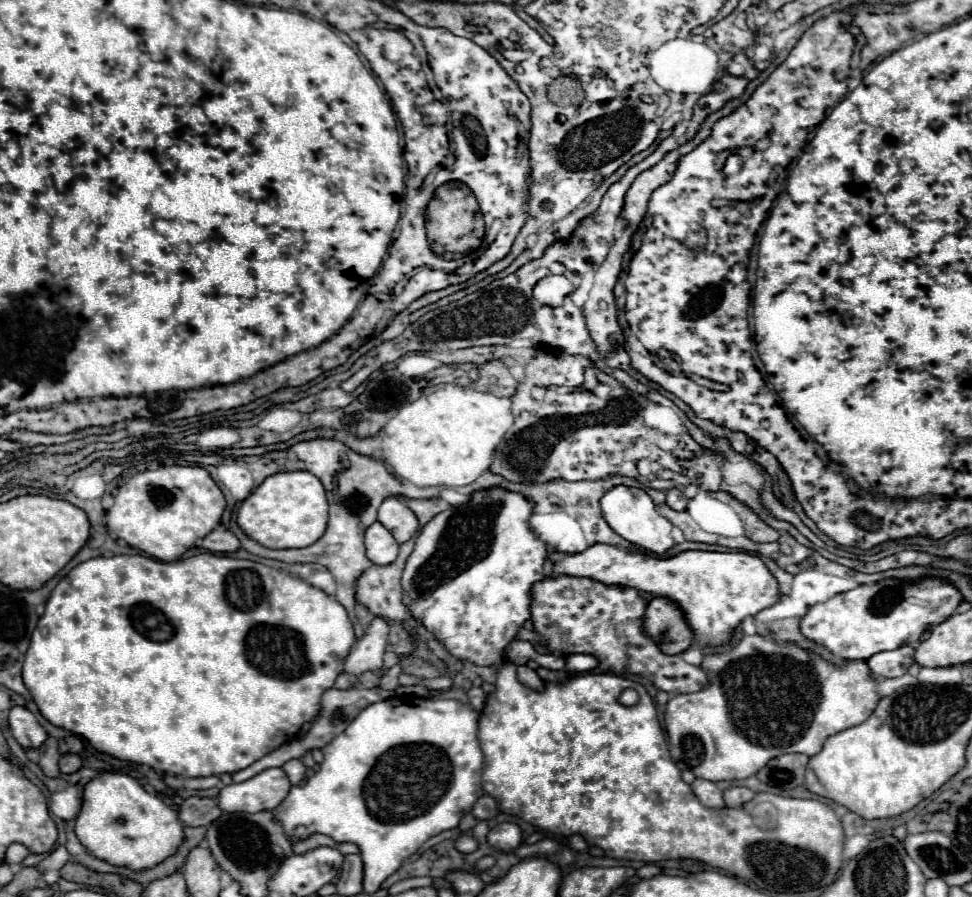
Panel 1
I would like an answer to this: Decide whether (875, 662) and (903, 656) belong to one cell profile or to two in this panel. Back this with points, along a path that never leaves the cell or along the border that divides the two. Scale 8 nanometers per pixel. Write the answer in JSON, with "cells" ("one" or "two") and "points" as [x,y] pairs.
{"cells":"one","points":[[889,657]]}

